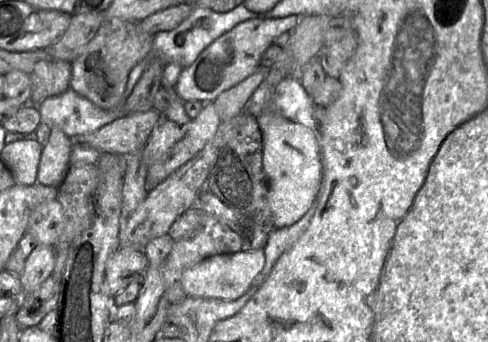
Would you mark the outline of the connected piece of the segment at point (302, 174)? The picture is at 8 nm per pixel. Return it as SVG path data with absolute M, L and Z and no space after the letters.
M271 105L257 120L263 137L263 167L273 223L276 228L288 227L303 217L312 205L320 175L317 141L310 129L287 119Z

